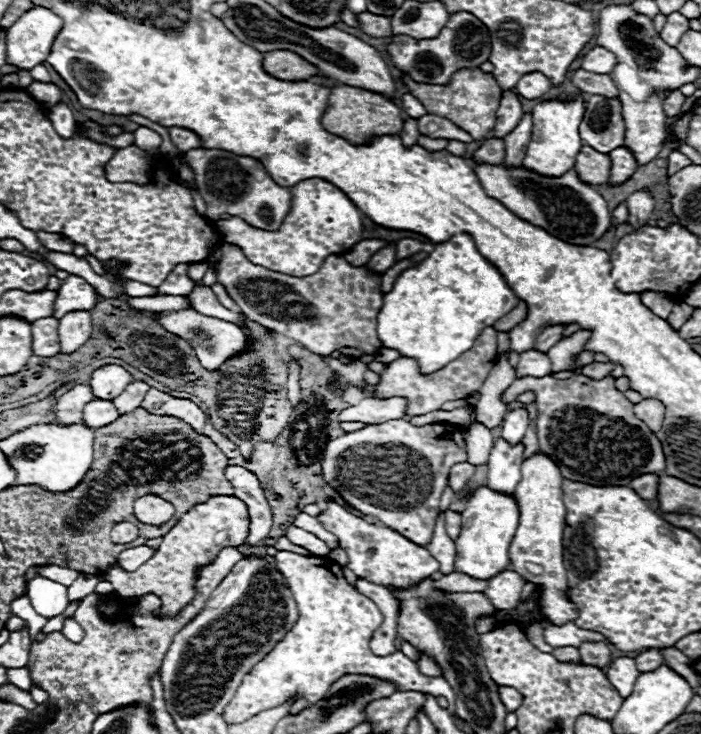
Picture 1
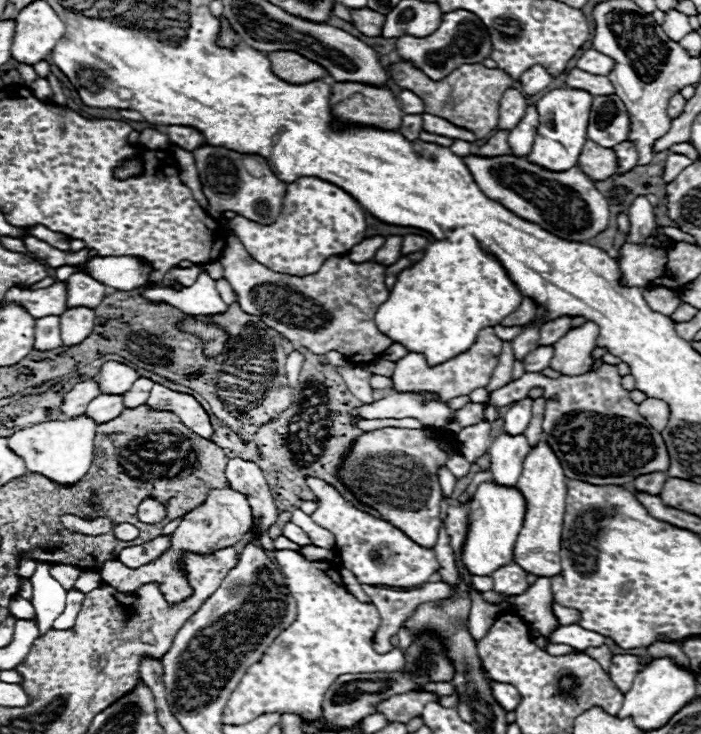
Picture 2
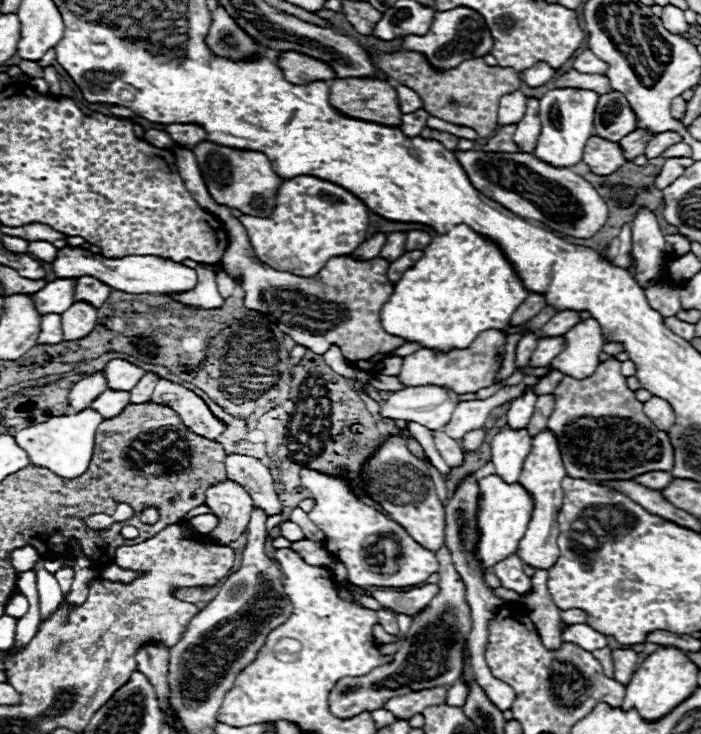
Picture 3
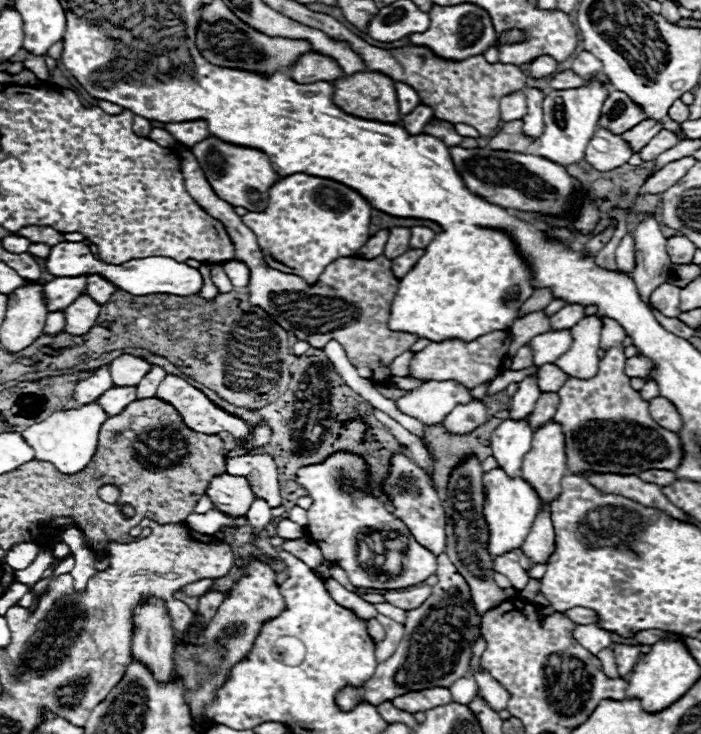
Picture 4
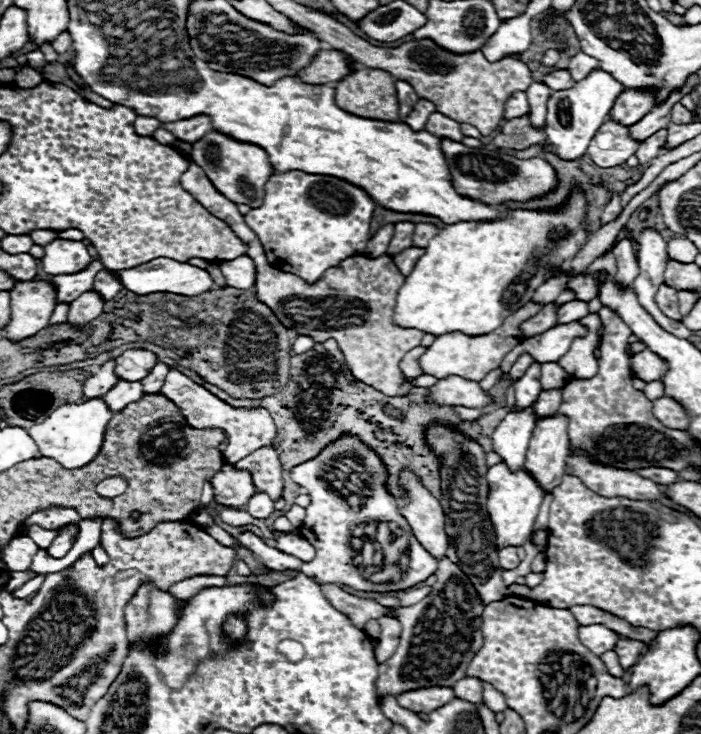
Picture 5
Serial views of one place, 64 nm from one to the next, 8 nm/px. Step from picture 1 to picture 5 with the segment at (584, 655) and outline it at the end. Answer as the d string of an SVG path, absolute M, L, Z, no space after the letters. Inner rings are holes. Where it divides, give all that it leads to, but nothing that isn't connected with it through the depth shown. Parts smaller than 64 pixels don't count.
M610 650L610 652L604 652L600 658L602 658L602 662L606 664L606 670L608 670L612 676L622 678L624 670L622 670L622 666L620 666L620 662L618 662L618 656L616 656L612 650Z

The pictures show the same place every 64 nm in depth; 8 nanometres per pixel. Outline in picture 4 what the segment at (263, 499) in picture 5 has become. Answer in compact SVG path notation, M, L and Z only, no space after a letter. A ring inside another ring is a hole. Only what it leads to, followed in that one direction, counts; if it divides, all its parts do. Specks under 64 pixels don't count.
M254 500L252 508L250 508L250 514L248 514L248 522L250 526L254 528L254 532L262 532L266 530L266 524L270 522L270 506L264 502L264 500Z

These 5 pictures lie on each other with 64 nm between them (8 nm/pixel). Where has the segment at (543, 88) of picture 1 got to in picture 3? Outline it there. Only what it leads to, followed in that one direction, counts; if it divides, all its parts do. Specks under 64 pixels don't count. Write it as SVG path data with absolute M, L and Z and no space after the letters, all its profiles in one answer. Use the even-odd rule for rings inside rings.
M538 62L534 66L530 66L528 70L522 72L522 80L530 86L530 88L538 88L538 86L544 86L546 82L550 82L554 78L554 70L544 64L544 62Z

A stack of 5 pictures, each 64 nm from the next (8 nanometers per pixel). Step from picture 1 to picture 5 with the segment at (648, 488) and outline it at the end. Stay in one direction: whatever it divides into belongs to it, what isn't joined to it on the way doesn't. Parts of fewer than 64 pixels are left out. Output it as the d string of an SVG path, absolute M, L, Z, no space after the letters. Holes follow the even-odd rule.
M644 468L642 472L638 472L642 478L648 478L648 480L652 480L652 482L656 482L656 484L664 484L664 486L668 486L668 484L674 484L676 480L678 480L678 474L676 472L670 472L668 468Z

